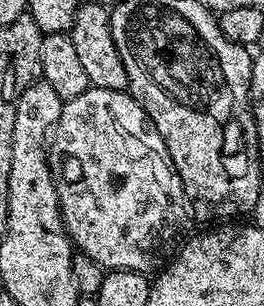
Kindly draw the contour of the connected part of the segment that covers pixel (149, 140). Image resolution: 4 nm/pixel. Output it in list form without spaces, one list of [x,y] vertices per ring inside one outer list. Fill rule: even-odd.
[[[92,87],[88,91],[84,91],[84,95],[76,95],[76,99],[65,102],[62,106],[62,118],[58,121],[56,132],[52,137],[52,144],[48,149],[48,160],[50,174],[54,176],[56,183],[56,195],[60,199],[64,232],[70,238],[73,248],[77,252],[96,259],[96,263],[100,263],[107,271],[127,269],[147,275],[157,274],[179,252],[180,242],[183,240],[182,228],[186,225],[186,213],[188,217],[184,187],[180,183],[180,175],[167,158],[164,139],[160,139],[160,131],[156,131],[156,127],[150,121],[150,116],[139,107],[129,92],[117,93]]]

